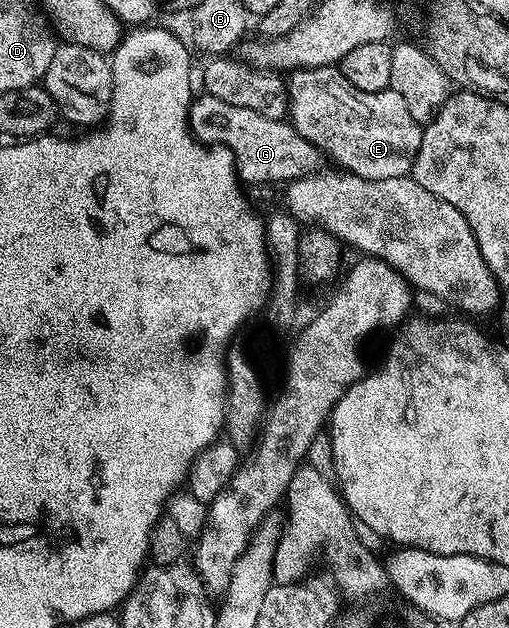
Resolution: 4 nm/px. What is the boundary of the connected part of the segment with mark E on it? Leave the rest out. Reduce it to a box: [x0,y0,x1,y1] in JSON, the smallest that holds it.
[288,65,422,181]

